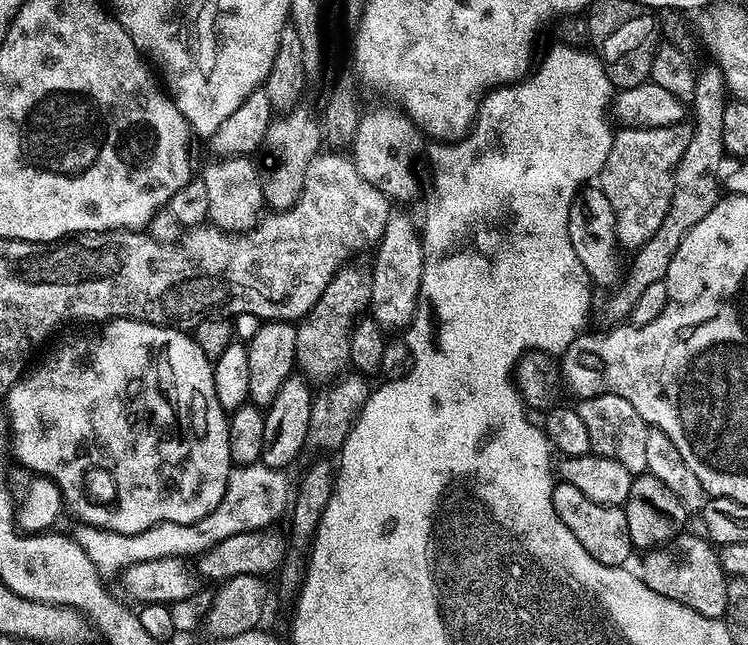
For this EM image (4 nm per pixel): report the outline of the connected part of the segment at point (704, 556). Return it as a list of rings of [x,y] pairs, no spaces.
[[[681,534],[667,543],[648,548],[643,553],[644,561],[638,567],[638,575],[658,596],[690,606],[690,610],[698,610],[703,616],[720,618],[728,611],[729,579],[720,564],[719,551],[700,536]]]

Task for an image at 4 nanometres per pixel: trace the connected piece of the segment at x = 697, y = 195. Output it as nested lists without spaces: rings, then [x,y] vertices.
[[[702,68],[696,78],[694,98],[690,102],[691,111],[692,108],[696,111],[696,124],[694,123],[690,142],[672,176],[670,210],[666,210],[662,226],[654,230],[652,237],[642,247],[635,249],[633,256],[636,257],[628,268],[628,277],[615,285],[617,288],[612,292],[612,316],[616,322],[623,321],[620,320],[623,316],[624,319],[631,317],[634,302],[638,302],[638,297],[642,295],[642,290],[646,290],[646,286],[667,277],[670,258],[674,250],[682,246],[682,238],[686,238],[690,229],[698,226],[698,222],[702,222],[702,218],[706,218],[706,214],[710,214],[710,210],[714,210],[716,203],[722,199],[722,180],[719,175],[716,177],[716,171],[719,170],[720,163],[726,160],[722,142],[722,114],[725,103],[726,85],[719,68]]]

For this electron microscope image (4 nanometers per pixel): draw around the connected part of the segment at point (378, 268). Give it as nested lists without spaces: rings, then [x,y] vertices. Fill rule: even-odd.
[[[389,215],[386,230],[380,243],[374,249],[376,261],[370,265],[372,277],[371,319],[381,329],[404,328],[415,316],[418,316],[420,303],[420,279],[424,269],[424,245],[421,233],[412,225],[408,216]]]

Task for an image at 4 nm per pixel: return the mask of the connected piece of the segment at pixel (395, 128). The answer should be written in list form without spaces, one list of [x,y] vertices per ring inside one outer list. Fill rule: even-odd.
[[[382,108],[378,112],[365,111],[361,115],[358,134],[350,149],[350,159],[356,163],[358,174],[362,174],[370,186],[378,186],[378,190],[382,190],[389,201],[412,200],[420,192],[416,163],[422,160],[426,140],[421,129],[409,116],[392,108]]]

